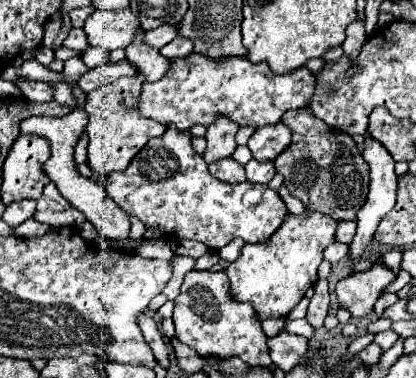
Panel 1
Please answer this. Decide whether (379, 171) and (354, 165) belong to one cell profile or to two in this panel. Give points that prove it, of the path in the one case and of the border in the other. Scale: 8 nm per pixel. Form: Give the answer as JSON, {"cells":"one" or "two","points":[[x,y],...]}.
{"cells":"two","points":[[356,220],[357,213],[366,203],[369,192],[369,166],[364,160],[361,151]]}

